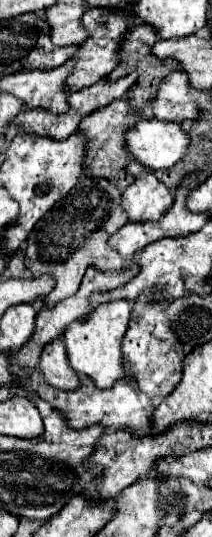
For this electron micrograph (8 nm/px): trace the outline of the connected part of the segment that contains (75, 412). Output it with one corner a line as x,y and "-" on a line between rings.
82,375
80,377
80,389
58,391
58,389
52,389
50,385
44,383
44,385
40,385
40,389
36,389
36,393
38,393
40,399
50,403
52,409
62,411
64,419
68,421
68,425
72,429
84,429
88,425
98,423
104,429
132,429
132,433
136,433
138,437
144,437
150,431
150,415
154,413
154,405
138,389
136,381
120,379
110,389
96,389
92,379

